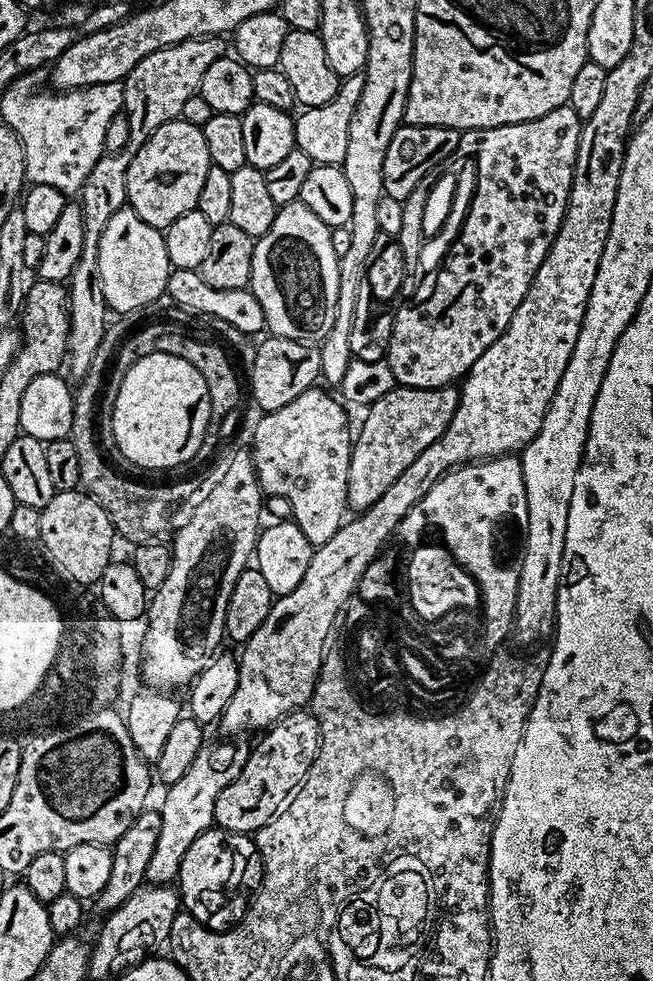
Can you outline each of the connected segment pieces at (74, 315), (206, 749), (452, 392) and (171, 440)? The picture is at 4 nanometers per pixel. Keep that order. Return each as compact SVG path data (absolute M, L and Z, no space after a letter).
M203 36L197 40L178 42L174 46L154 50L154 54L146 54L146 58L142 58L142 62L138 62L138 66L134 66L134 70L130 70L130 74L122 81L124 86L122 111L128 115L130 122L128 144L120 152L109 152L101 156L94 170L90 170L90 178L86 178L78 193L84 241L72 276L66 282L70 318L66 372L73 381L78 382L84 377L86 370L90 370L90 362L94 362L94 354L102 342L105 327L110 320L110 309L104 300L98 270L98 250L102 230L106 230L110 218L114 218L114 214L118 214L118 210L127 205L126 178L130 162L136 157L136 151L148 141L150 134L154 134L154 130L158 130L158 126L162 126L166 121L179 117L182 106L186 106L186 101L199 93L202 74L206 74L206 69L218 57L225 55L224 43L219 36Z
M205 743L198 750L198 758L194 758L194 766L178 778L178 782L167 785L164 805L158 808L162 818L162 830L158 834L158 846L154 846L154 854L150 857L148 867L148 884L171 885L180 875L182 858L186 858L186 850L190 850L194 838L198 838L214 824L214 802L218 802L218 794L242 774L242 766L246 762L250 748L246 743L212 744Z
M459 387L447 388L391 388L378 402L367 405L364 421L360 424L360 432L355 433L350 454L350 470L348 471L348 508L353 513L364 512L390 486L394 486L394 478L426 450L438 437L443 436L450 426L450 418L454 418L454 410L458 410L460 401Z
M154 351L132 366L125 377L118 381L116 401L113 406L113 432L121 453L129 465L140 468L176 468L179 464L195 461L198 446L206 434L206 426L212 417L210 394L206 390L206 378L190 366L181 356Z

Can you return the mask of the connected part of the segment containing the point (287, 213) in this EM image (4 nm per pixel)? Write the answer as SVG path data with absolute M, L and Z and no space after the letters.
M299 202L294 204L285 204L277 211L274 222L270 225L270 230L266 230L266 234L262 234L254 243L254 258L252 259L252 283L250 290L254 294L254 298L258 298L259 304L262 306L262 314L267 331L273 336L281 336L282 338L290 338L291 340L307 340L309 342L319 342L326 338L326 334L330 334L330 326L334 326L334 310L338 306L338 266L340 258L334 254L334 242L332 241L332 229L326 226L326 222L322 222L322 218L318 218L304 204Z

